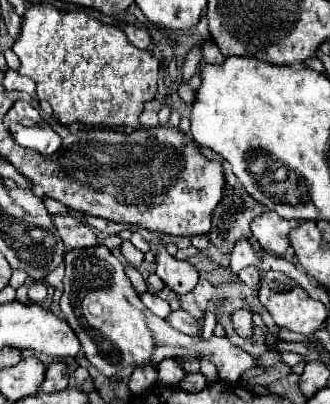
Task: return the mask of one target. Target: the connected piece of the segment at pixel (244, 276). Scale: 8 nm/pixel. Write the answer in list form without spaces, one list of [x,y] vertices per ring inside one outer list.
[[[245,267],[245,269],[241,269],[239,271],[239,279],[247,285],[247,287],[251,287],[253,291],[257,291],[257,285],[259,285],[259,271],[255,269],[255,267]]]

